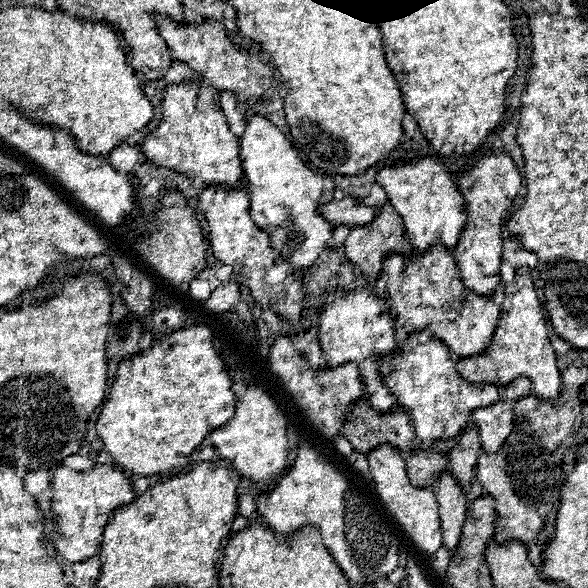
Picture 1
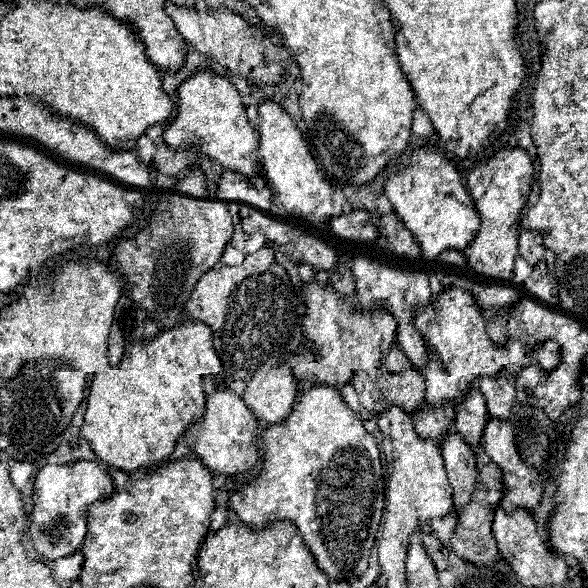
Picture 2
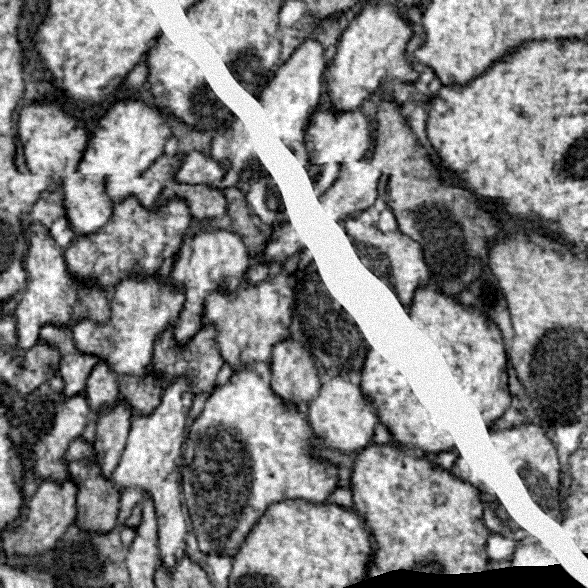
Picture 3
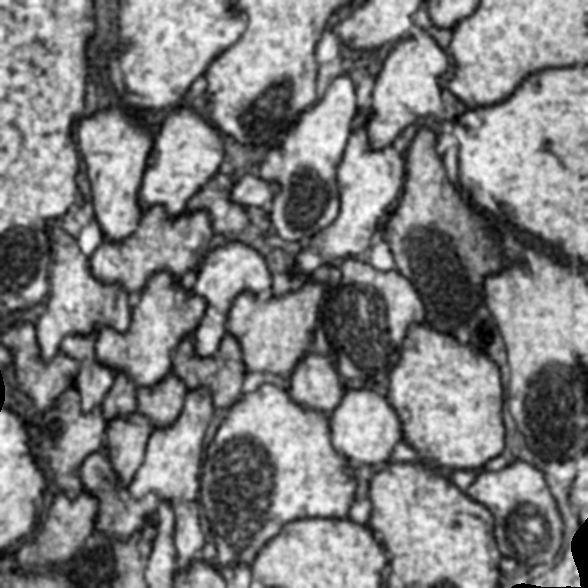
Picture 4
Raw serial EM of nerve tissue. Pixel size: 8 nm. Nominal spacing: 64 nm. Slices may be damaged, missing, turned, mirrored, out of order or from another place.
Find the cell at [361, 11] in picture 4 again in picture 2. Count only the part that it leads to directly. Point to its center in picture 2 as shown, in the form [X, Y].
[220, 34]

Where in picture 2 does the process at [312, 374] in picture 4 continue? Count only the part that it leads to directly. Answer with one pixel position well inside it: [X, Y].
[273, 386]

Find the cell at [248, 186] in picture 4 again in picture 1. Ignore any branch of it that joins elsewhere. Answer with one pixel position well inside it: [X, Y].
[350, 210]

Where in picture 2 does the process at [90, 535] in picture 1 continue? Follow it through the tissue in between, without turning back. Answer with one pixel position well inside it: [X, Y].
[61, 494]

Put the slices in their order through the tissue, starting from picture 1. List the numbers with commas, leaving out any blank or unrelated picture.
1, 2, 3, 4

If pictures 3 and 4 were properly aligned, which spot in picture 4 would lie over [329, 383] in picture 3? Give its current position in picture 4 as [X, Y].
[353, 403]

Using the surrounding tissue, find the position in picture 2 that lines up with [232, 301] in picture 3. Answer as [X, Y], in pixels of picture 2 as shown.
[365, 302]

